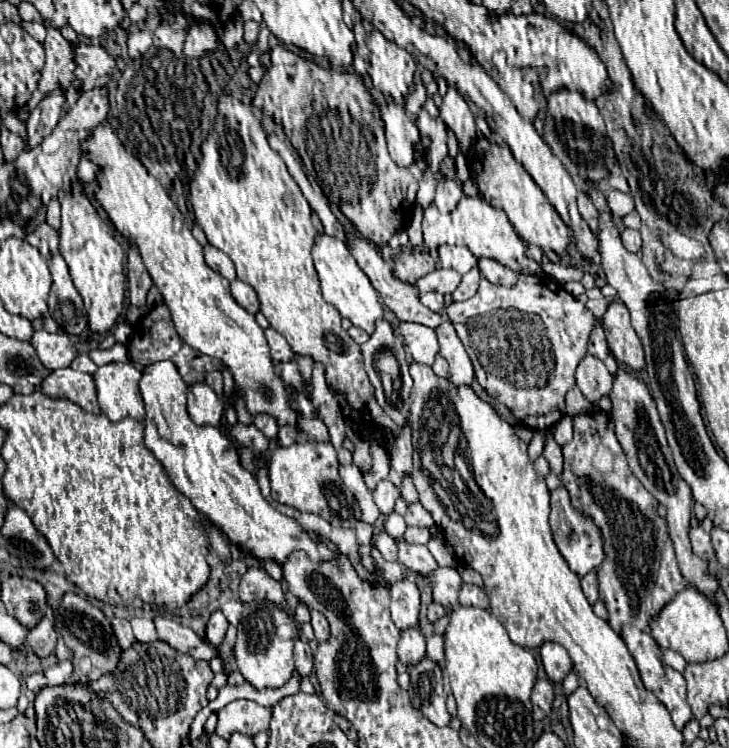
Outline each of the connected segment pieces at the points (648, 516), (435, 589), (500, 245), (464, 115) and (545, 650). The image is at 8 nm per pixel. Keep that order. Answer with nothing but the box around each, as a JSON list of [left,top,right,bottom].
[[560,411,694,731],[428,567,462,609],[422,195,542,275],[440,87,476,155],[540,643,572,681]]

